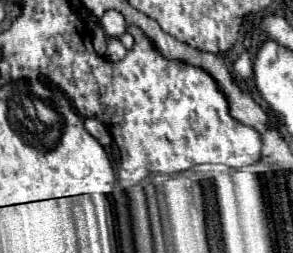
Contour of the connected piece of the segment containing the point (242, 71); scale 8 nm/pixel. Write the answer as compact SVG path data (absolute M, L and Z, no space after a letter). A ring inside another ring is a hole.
M246 50L238 56L238 60L234 62L234 74L242 80L250 78L252 76L252 54Z

